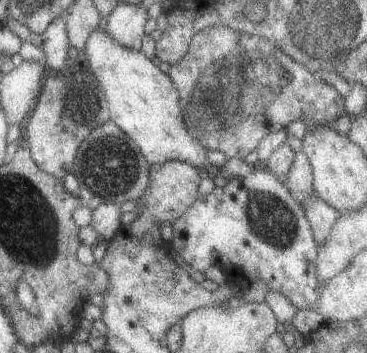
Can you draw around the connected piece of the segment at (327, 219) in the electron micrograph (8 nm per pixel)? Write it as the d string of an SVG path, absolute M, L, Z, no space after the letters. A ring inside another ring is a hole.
M314 194L304 198L300 202L300 206L304 208L304 216L306 216L308 224L310 224L310 230L312 230L312 236L314 236L316 244L322 246L322 242L328 236L332 224L336 222L336 218L340 218L340 212L336 208L328 206L324 200L316 198Z

